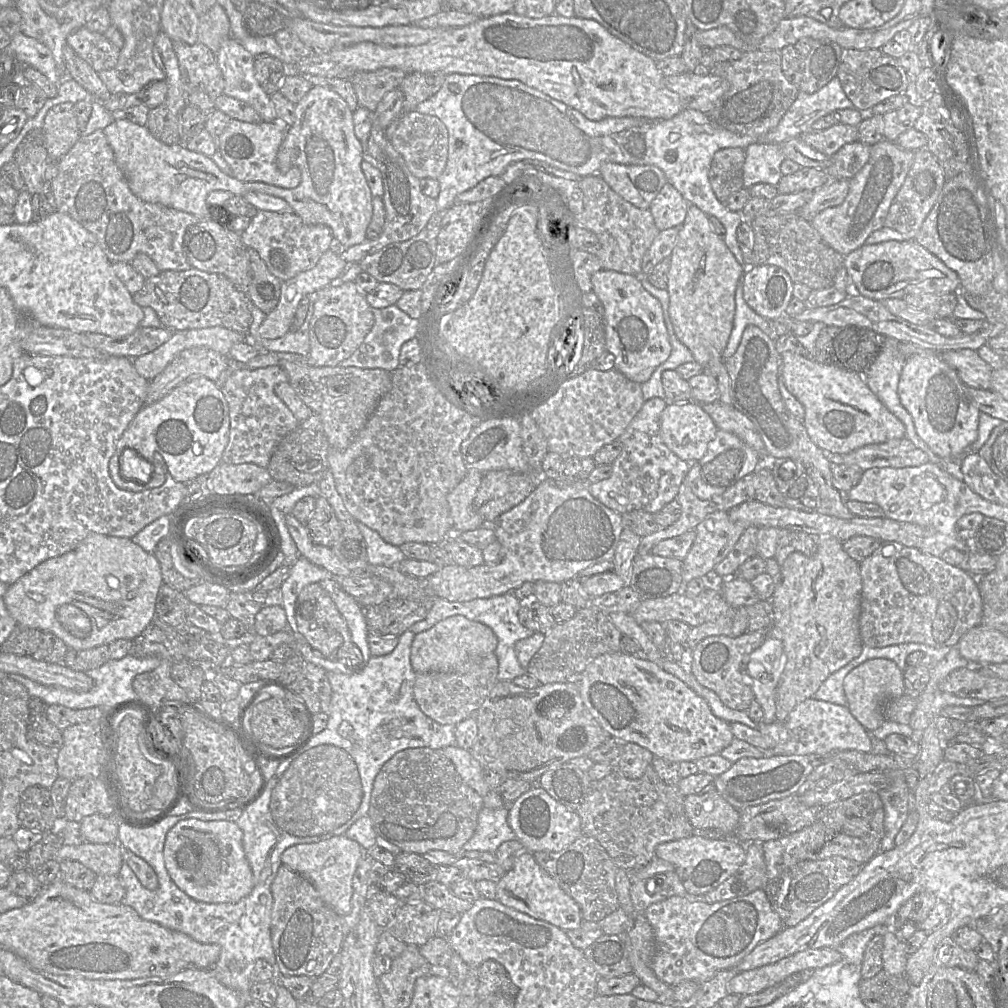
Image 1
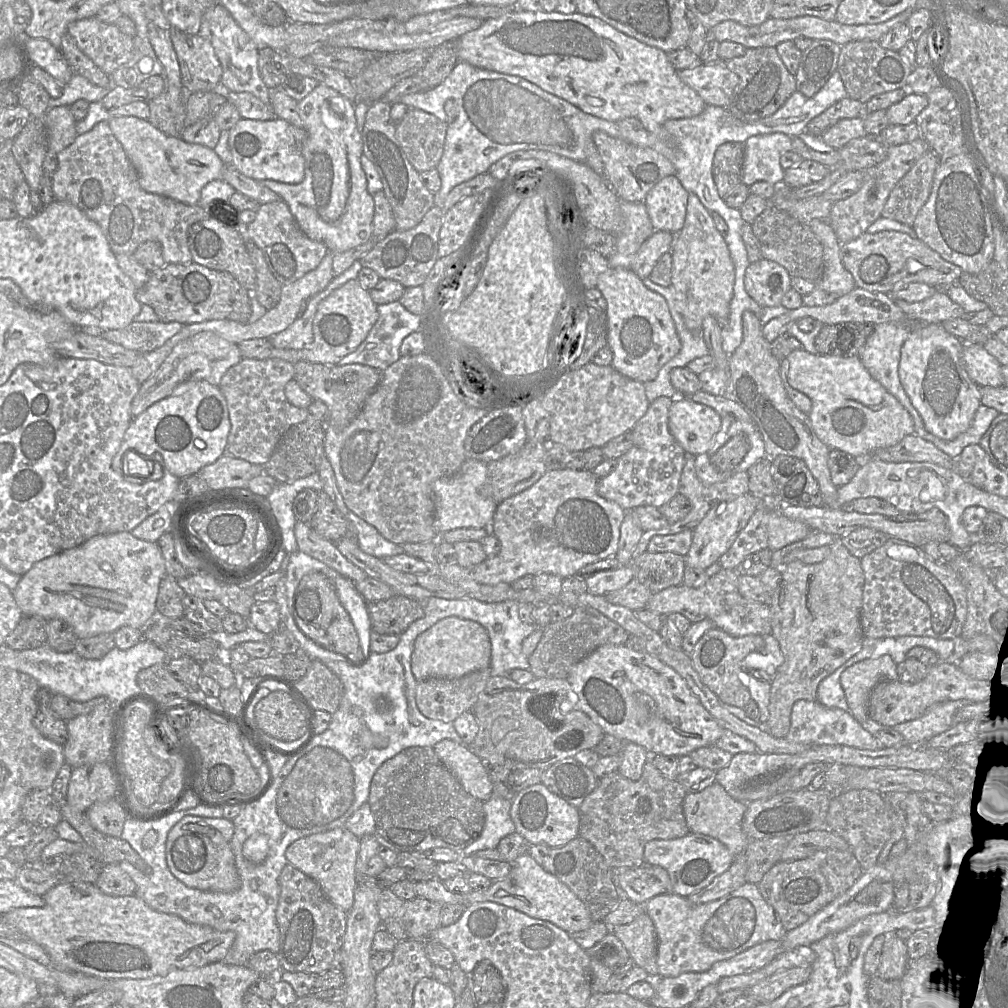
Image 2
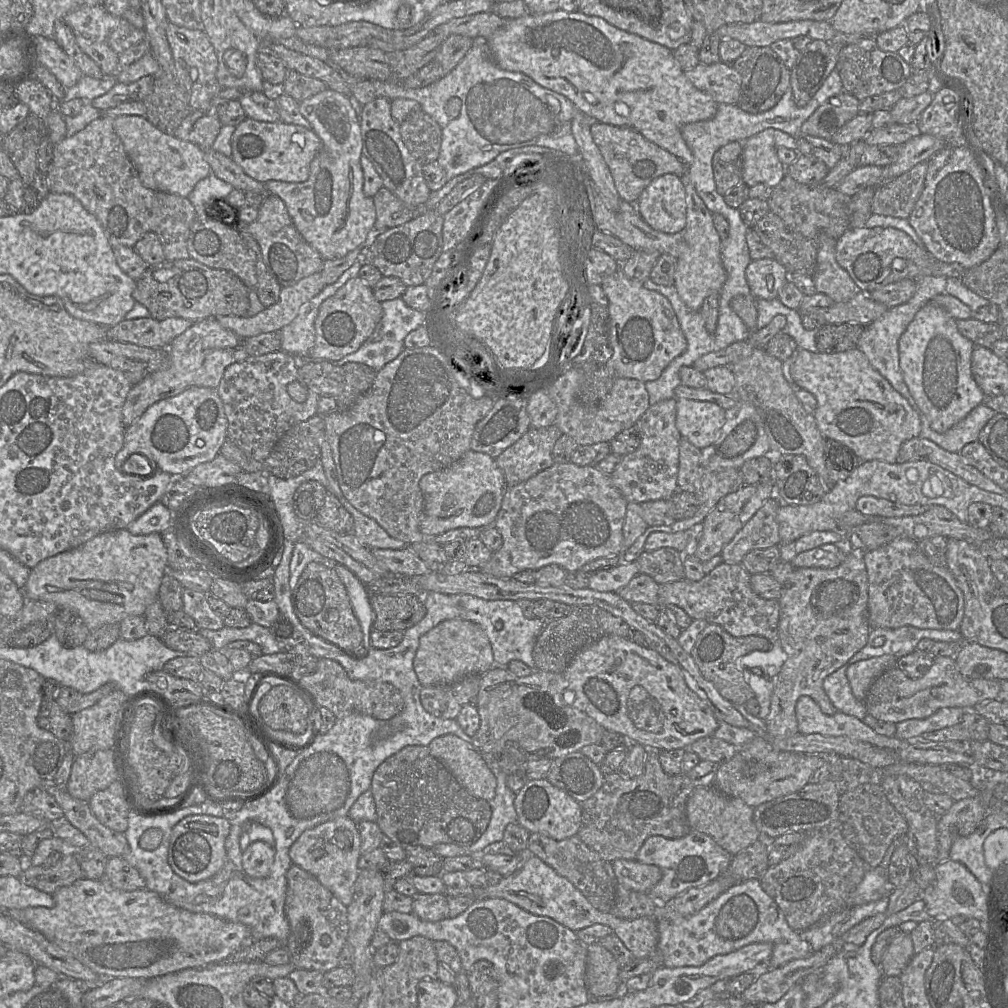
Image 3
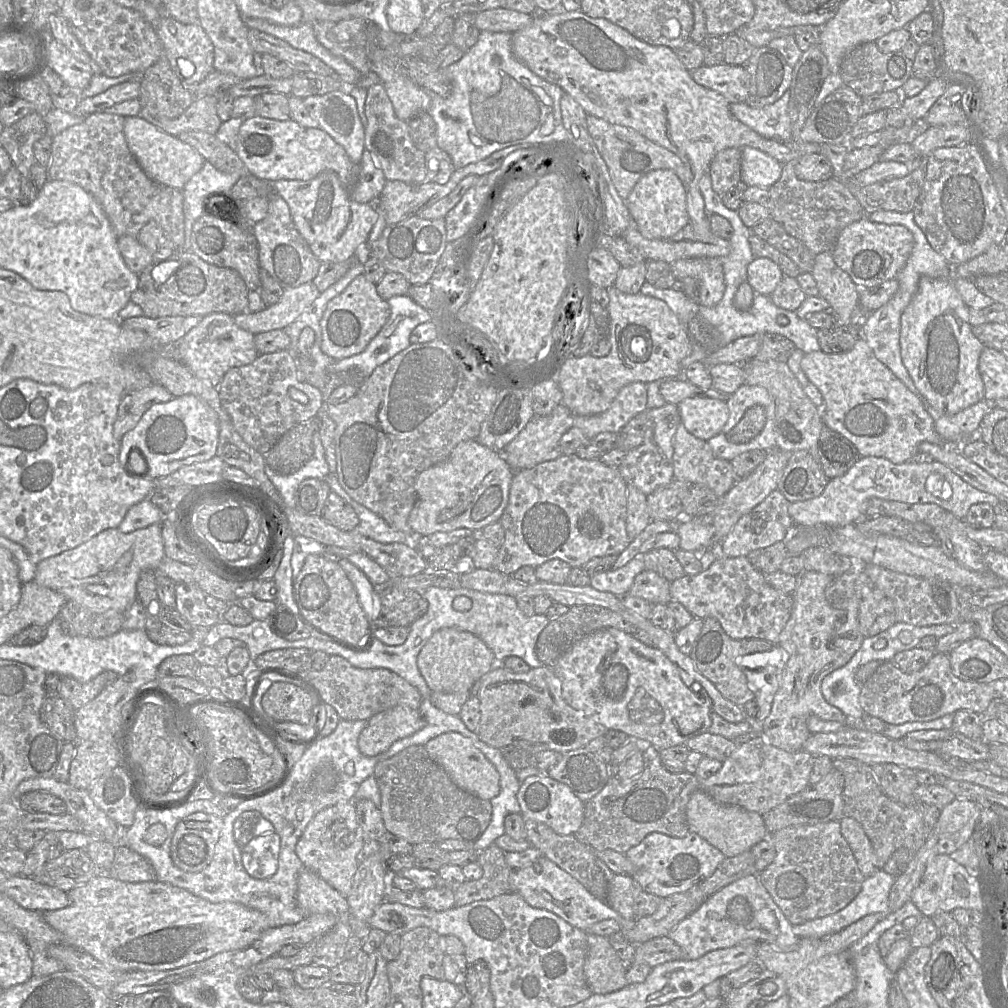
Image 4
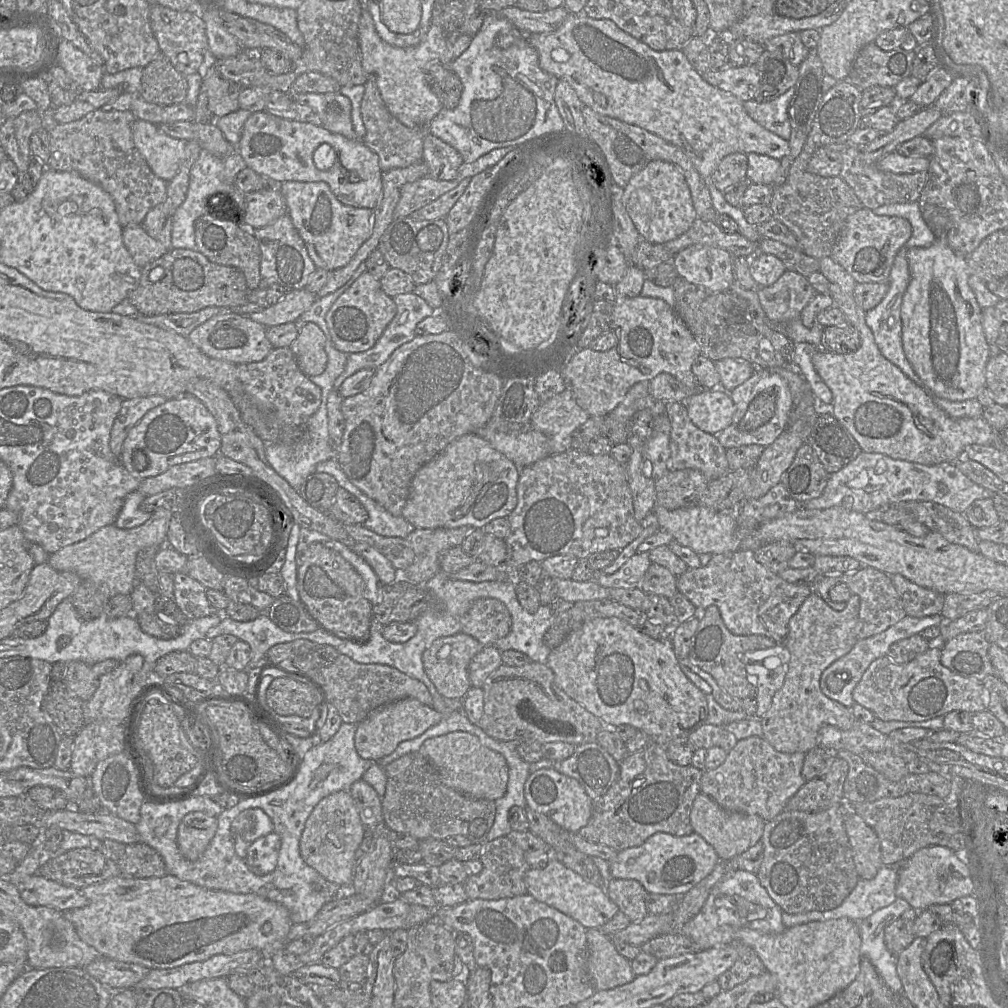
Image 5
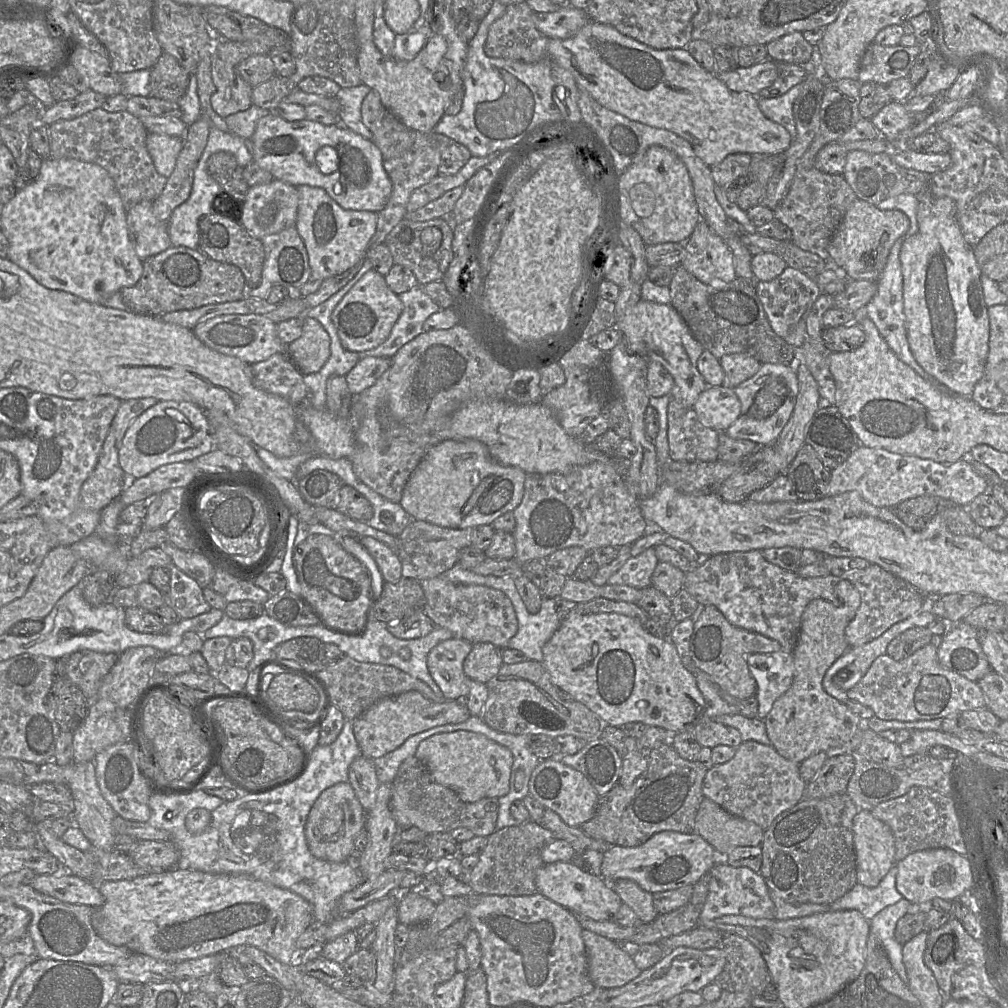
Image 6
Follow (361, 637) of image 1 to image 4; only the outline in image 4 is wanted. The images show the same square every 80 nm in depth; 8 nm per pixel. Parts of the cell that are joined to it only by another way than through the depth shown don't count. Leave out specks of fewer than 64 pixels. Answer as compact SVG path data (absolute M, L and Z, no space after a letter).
M331 557L341 566L349 580L354 585L359 602L368 618L367 629L374 628L373 622L377 619L381 609L378 590L355 565L344 558Z

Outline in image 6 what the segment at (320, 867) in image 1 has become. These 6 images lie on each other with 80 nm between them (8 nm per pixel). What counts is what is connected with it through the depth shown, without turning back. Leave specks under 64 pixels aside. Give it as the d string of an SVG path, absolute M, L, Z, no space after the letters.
M349 782L324 790L313 804L305 824L305 837L311 854L329 862L350 860L356 836L365 829L365 810Z

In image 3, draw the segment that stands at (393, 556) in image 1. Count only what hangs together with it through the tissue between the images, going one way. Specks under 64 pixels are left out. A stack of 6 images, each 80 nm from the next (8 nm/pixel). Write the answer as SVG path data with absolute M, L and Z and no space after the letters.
M341 492L343 506L354 520L353 533L359 542L369 549L403 549L407 544L391 537L374 519L357 510Z

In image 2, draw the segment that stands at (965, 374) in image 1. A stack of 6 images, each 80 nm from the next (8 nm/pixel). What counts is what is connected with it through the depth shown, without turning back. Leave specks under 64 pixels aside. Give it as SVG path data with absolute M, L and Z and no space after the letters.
M966 344L963 350L963 366L969 378L980 388L1002 387L1002 366L981 344Z

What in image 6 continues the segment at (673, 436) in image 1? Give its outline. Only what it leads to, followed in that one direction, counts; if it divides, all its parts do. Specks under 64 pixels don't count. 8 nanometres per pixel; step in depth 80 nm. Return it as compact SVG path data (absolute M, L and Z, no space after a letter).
M723 384L708 386L698 397L693 409L698 420L717 432L725 432L741 415L741 403L734 388Z

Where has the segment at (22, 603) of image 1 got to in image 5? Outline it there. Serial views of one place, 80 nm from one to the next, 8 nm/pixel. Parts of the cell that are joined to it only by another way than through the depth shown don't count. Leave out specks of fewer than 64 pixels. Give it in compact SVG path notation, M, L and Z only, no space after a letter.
M166 508L156 509L142 525L131 529L120 529L114 524L100 528L84 540L68 545L50 554L47 563L55 570L77 574L83 582L90 582L101 589L110 598L117 595L130 595L136 584L136 558L144 548L166 544L166 534L172 511Z

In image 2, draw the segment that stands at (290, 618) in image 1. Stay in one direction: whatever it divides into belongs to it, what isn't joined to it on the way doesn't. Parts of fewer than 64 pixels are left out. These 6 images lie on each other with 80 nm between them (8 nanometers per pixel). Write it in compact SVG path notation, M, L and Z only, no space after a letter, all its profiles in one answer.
M299 550L291 553L285 575L287 604L291 614L294 592L302 577L309 572L321 572L327 576L334 585L336 576L339 576L338 572L334 569Z

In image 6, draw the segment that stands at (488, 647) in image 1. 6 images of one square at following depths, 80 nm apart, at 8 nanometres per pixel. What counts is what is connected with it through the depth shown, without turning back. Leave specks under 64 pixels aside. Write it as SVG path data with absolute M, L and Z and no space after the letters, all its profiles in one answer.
M452 637L437 644L427 656L427 668L446 700L464 700L469 693L470 679L465 675L463 663L472 649L467 640Z

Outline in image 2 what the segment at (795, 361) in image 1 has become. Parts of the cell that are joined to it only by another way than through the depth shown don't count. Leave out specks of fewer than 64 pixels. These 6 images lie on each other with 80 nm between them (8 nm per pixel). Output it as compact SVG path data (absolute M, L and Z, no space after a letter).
M800 348L791 352L787 357L789 362L787 381L788 384L805 394L812 402L811 410L808 413L809 420L816 436L830 449L842 450L858 459L868 459L876 451L888 448L898 444L905 436L914 434L914 421L909 412L902 406L902 404L890 394L878 381L872 378L867 369L864 367L859 356L842 357L842 356L826 356L820 354L811 354L804 348Z

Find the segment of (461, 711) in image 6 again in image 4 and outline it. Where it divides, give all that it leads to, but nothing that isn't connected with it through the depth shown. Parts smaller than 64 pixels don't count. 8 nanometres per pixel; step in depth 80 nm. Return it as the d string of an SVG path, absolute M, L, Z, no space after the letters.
M398 705L372 716L358 738L364 756L373 757L402 738L421 730L426 721L418 709Z

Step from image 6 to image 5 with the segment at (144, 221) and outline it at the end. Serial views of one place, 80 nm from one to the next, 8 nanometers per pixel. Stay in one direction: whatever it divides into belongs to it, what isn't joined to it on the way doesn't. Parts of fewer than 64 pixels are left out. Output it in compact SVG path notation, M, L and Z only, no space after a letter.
M142 225L123 228L122 238L134 263L141 269L168 252L159 241L147 234Z

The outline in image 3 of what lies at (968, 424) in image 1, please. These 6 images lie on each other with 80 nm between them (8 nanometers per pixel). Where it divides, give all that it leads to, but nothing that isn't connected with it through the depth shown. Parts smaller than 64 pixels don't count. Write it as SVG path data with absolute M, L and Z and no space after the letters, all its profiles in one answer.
M927 303L915 315L899 339L899 365L904 382L930 427L944 433L963 420L975 407L984 403L985 395L971 373L971 357L975 345L960 334L956 319L934 303Z

